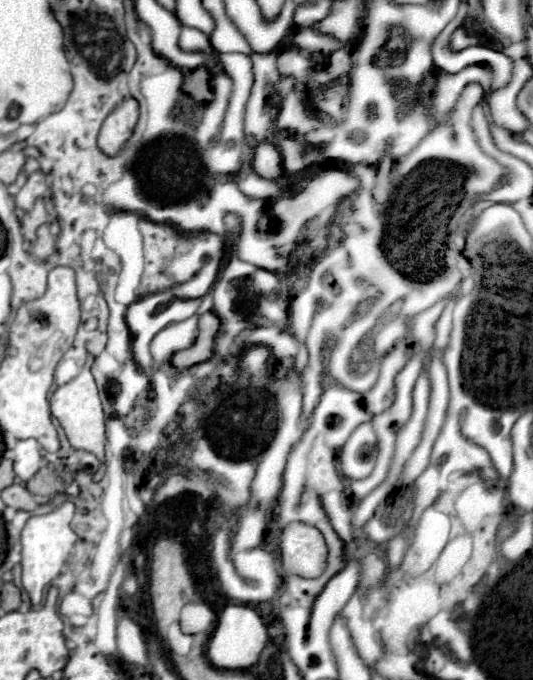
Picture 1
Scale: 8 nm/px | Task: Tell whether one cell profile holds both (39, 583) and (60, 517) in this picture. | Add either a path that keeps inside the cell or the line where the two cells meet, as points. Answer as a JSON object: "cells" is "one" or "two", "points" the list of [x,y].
{"cells":"one","points":[[48,551]]}

